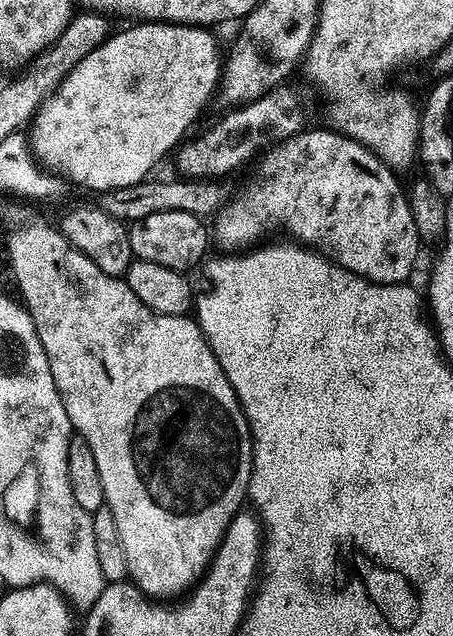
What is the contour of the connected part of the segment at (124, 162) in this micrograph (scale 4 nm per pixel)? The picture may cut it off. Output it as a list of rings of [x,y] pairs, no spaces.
[[[148,20],[133,25],[137,26],[110,33],[95,52],[87,52],[31,122],[37,136],[36,153],[73,174],[78,184],[89,190],[112,192],[146,181],[149,173],[180,147],[213,94],[215,98],[223,78],[223,50],[217,47],[212,29]]]

